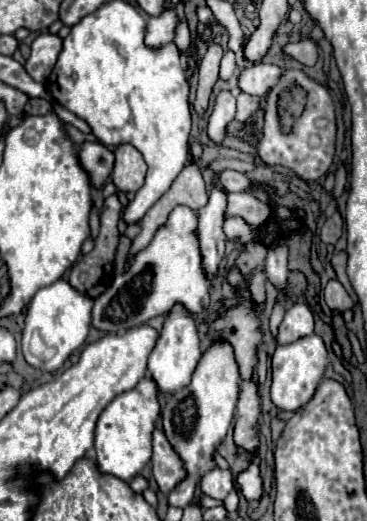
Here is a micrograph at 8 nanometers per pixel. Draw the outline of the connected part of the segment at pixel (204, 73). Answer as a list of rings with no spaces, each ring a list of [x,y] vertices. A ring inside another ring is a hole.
[[[210,45],[206,55],[202,57],[200,63],[200,79],[198,79],[198,91],[196,91],[196,99],[194,99],[194,109],[198,115],[204,115],[204,111],[208,109],[208,99],[212,95],[212,87],[218,81],[218,65],[222,59],[224,51],[220,45]]]

